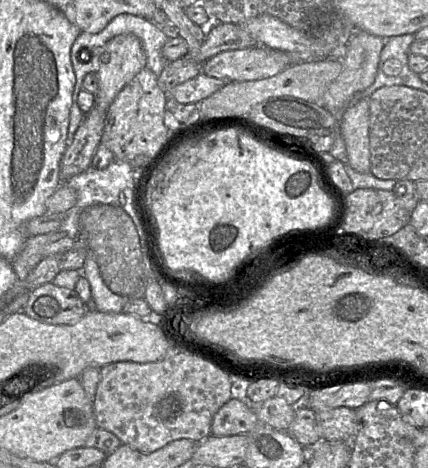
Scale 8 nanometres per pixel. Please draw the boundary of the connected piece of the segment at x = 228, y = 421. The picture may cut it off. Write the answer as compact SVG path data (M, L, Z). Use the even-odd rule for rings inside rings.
M231 398L214 415L211 435L224 437L252 431L258 418L247 401Z

